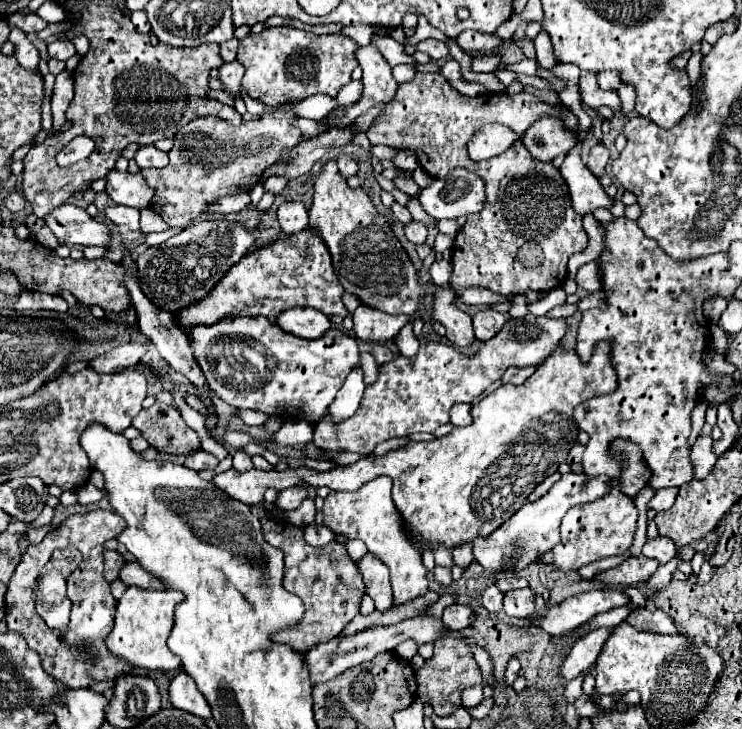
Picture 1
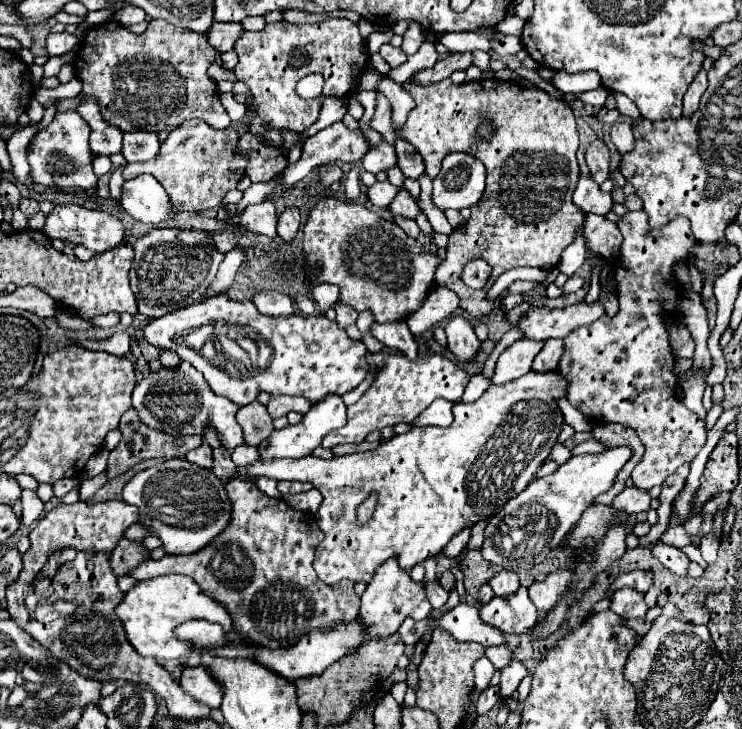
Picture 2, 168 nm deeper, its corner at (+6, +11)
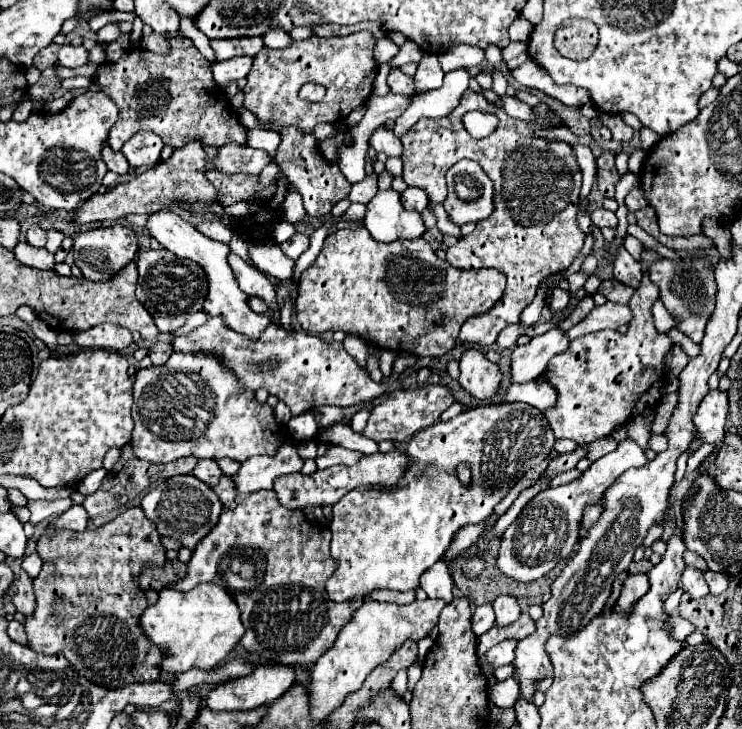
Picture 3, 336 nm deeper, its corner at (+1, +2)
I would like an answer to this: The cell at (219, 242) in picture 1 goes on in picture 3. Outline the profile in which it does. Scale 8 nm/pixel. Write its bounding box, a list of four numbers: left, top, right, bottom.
[137,249,205,333]

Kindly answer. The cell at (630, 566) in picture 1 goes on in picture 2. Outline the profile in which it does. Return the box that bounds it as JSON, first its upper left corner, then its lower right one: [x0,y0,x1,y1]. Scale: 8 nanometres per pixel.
[640,464,690,547]

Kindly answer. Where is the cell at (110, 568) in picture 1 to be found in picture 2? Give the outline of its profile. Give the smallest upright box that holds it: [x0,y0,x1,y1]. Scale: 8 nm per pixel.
[110,538,148,576]

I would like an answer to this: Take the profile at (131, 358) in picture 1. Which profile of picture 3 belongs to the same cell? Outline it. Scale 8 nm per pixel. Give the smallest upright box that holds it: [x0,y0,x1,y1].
[173,317,387,415]

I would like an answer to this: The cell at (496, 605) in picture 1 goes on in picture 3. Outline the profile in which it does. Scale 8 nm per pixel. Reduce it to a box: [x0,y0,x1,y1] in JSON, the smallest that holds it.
[471,605,493,637]

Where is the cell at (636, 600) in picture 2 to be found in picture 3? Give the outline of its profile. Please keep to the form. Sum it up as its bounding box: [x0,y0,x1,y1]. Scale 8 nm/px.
[617,573,649,613]

